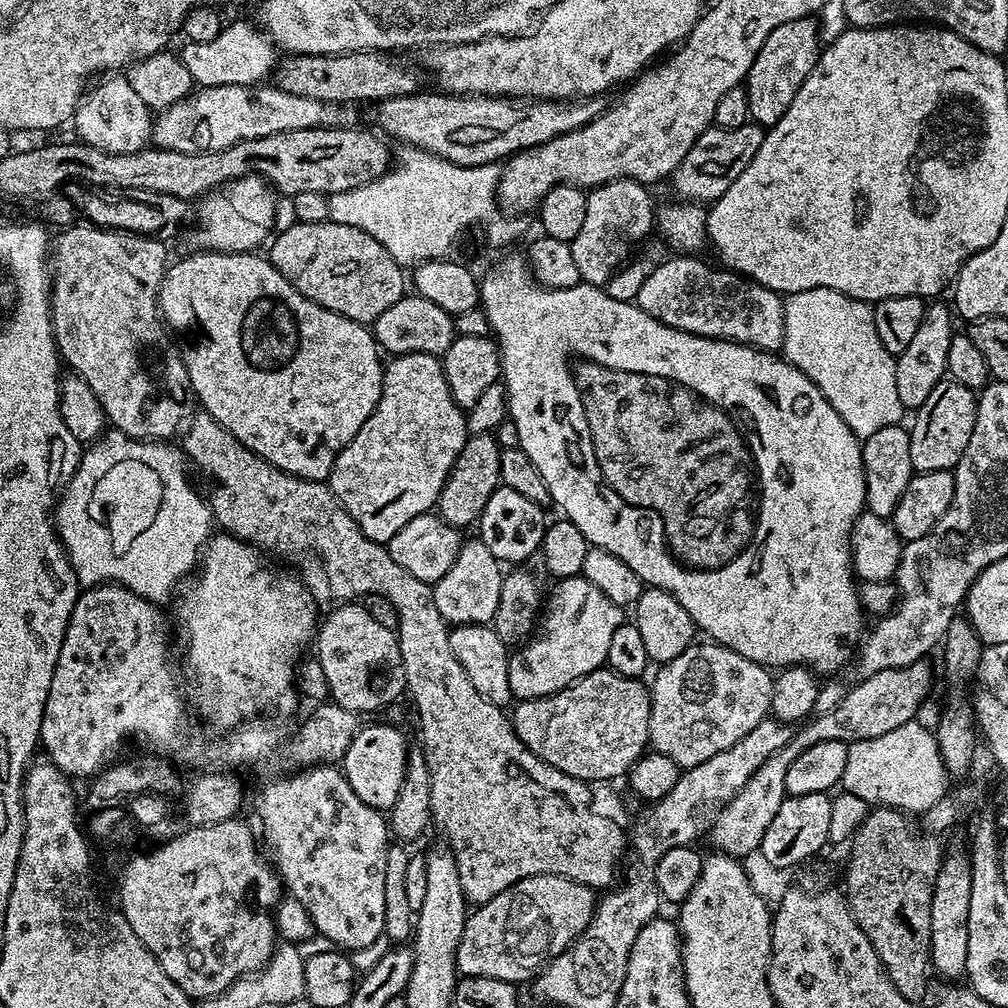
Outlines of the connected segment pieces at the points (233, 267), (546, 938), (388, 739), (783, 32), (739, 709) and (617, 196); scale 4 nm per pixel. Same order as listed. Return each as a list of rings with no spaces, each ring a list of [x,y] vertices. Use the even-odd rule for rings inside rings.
[[[196,250],[193,256],[184,256],[180,261],[169,263],[164,269],[164,277],[160,283],[158,307],[160,315],[173,333],[185,332],[192,339],[192,349],[183,353],[184,365],[188,367],[188,383],[191,391],[200,399],[199,407],[217,420],[227,432],[233,432],[251,452],[256,452],[266,462],[281,468],[292,476],[301,476],[303,480],[327,481],[332,472],[338,454],[362,430],[366,418],[378,406],[380,395],[384,389],[385,365],[380,364],[381,349],[371,327],[354,322],[334,310],[326,310],[322,306],[308,300],[288,279],[277,270],[271,259],[251,252],[214,252]]]
[[[542,874],[541,876],[531,876],[525,880],[520,880],[514,886],[510,886],[506,890],[502,890],[502,894],[498,894],[494,898],[490,898],[486,903],[479,905],[475,909],[476,913],[469,915],[464,922],[464,929],[462,930],[462,938],[456,947],[456,971],[460,976],[481,976],[482,978],[498,978],[505,980],[511,984],[519,985],[520,980],[531,981],[545,966],[549,964],[558,954],[562,954],[572,945],[573,940],[579,938],[586,930],[586,926],[590,926],[592,915],[596,913],[596,905],[598,903],[598,896],[593,889],[589,888],[587,884],[579,884],[570,878],[562,878],[554,874]]]
[[[392,722],[384,724],[365,723],[360,733],[350,742],[350,750],[346,750],[342,761],[344,777],[350,782],[354,794],[366,802],[366,806],[381,810],[390,810],[402,790],[409,741],[404,741],[402,733]]]
[[[811,16],[794,18],[790,22],[782,22],[782,26],[774,26],[762,42],[762,50],[758,50],[758,58],[754,58],[754,66],[750,66],[746,87],[748,90],[748,115],[761,126],[777,124],[786,114],[790,102],[794,102],[794,94],[806,82],[810,70],[818,62],[822,51],[820,25]]]
[[[707,642],[708,644],[693,643],[678,658],[659,669],[656,681],[651,681],[652,717],[650,718],[649,745],[655,751],[674,758],[681,770],[693,768],[706,758],[714,758],[714,754],[722,754],[722,750],[730,750],[738,738],[746,738],[758,722],[769,719],[772,711],[772,685],[774,676],[763,664],[750,658],[742,658],[734,650],[723,644]]]
[[[611,180],[609,184],[602,184],[587,193],[586,218],[582,221],[582,230],[578,230],[578,234],[570,241],[574,265],[583,283],[607,285],[608,279],[619,272],[625,261],[633,255],[632,247],[648,231],[653,231],[654,207],[648,192],[651,191],[637,180]]]

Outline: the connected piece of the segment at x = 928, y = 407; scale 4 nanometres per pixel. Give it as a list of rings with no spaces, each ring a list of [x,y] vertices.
[[[945,378],[930,390],[930,398],[915,413],[916,425],[910,428],[910,459],[916,472],[947,472],[955,469],[962,450],[974,434],[977,393],[962,382]]]

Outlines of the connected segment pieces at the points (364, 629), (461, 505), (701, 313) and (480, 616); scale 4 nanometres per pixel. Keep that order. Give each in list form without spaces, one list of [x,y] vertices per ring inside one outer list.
[[[344,602],[328,617],[321,619],[314,637],[315,655],[326,674],[331,699],[351,712],[367,714],[387,709],[406,692],[400,637],[393,629],[382,626],[360,602]]]
[[[469,435],[464,448],[458,454],[454,466],[448,472],[448,481],[440,491],[438,515],[441,520],[453,524],[455,528],[467,529],[467,524],[475,525],[480,519],[486,502],[490,502],[490,494],[501,487],[500,454],[501,445],[496,445],[495,435]]]
[[[678,254],[674,260],[664,260],[649,271],[648,277],[636,295],[635,304],[655,320],[666,326],[705,336],[715,340],[732,340],[736,344],[748,344],[751,348],[763,348],[765,352],[776,352],[784,346],[784,301],[781,293],[772,292],[757,280],[739,275],[723,267],[711,268],[704,260],[696,260],[692,254]]]
[[[465,539],[461,543],[458,558],[454,558],[454,566],[450,566],[440,581],[432,585],[434,606],[438,606],[438,614],[442,614],[445,624],[449,626],[491,625],[498,610],[498,594],[502,594],[504,577],[500,561],[490,554],[490,549],[480,539]]]

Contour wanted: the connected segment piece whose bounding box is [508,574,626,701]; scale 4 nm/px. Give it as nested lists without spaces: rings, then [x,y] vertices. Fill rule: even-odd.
[[[582,574],[557,579],[553,584],[556,585],[549,596],[547,593],[546,603],[542,608],[542,623],[539,625],[538,634],[533,635],[523,647],[516,650],[521,652],[513,651],[508,658],[508,681],[517,701],[542,700],[545,696],[552,696],[555,692],[568,688],[586,674],[605,667],[610,641],[614,639],[614,630],[618,630],[618,626],[626,620],[626,616],[620,613],[623,612],[621,605],[612,604],[610,598],[606,598],[606,594],[602,594],[602,590],[598,590],[598,586],[594,586],[594,582],[590,582]]]

